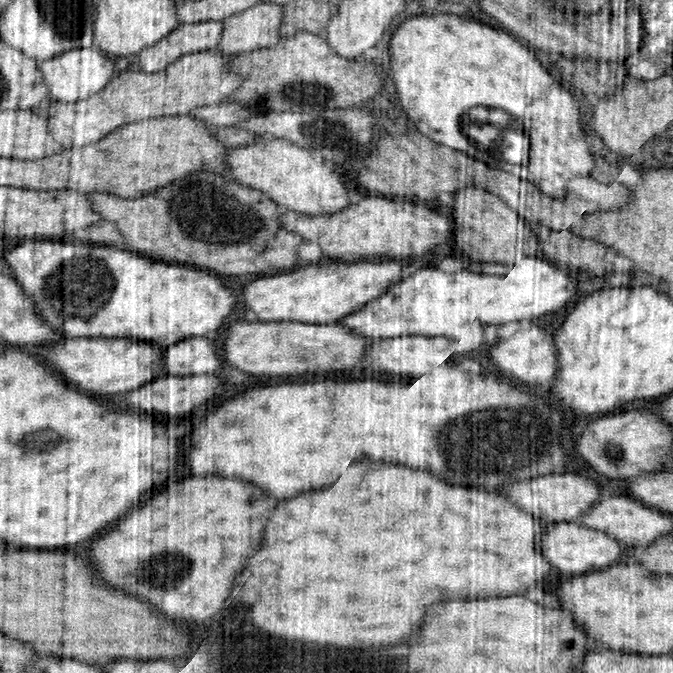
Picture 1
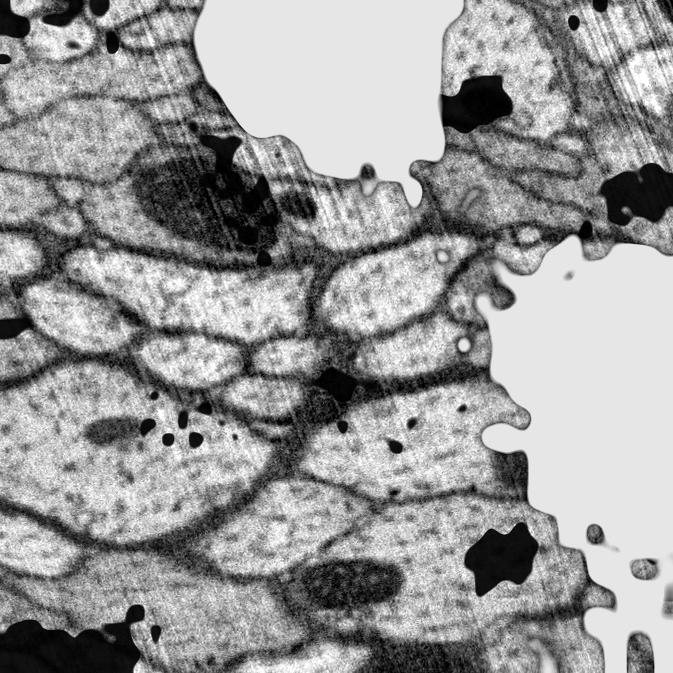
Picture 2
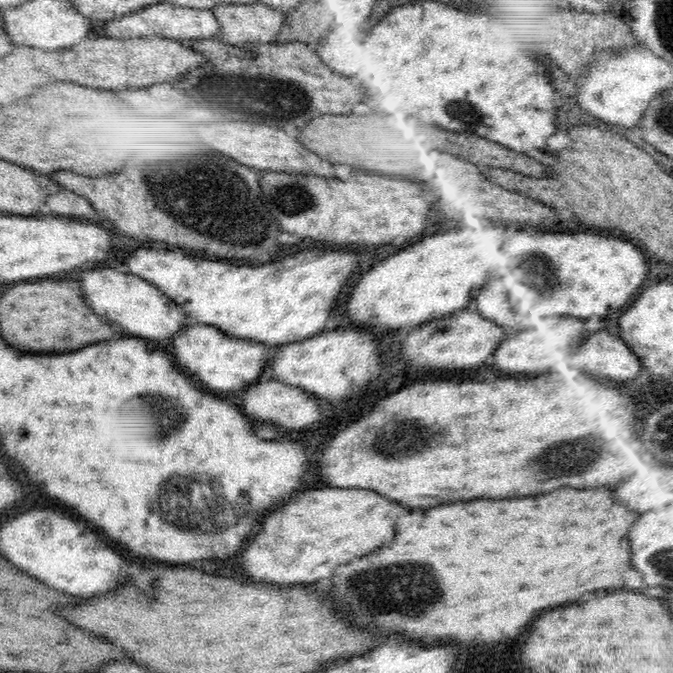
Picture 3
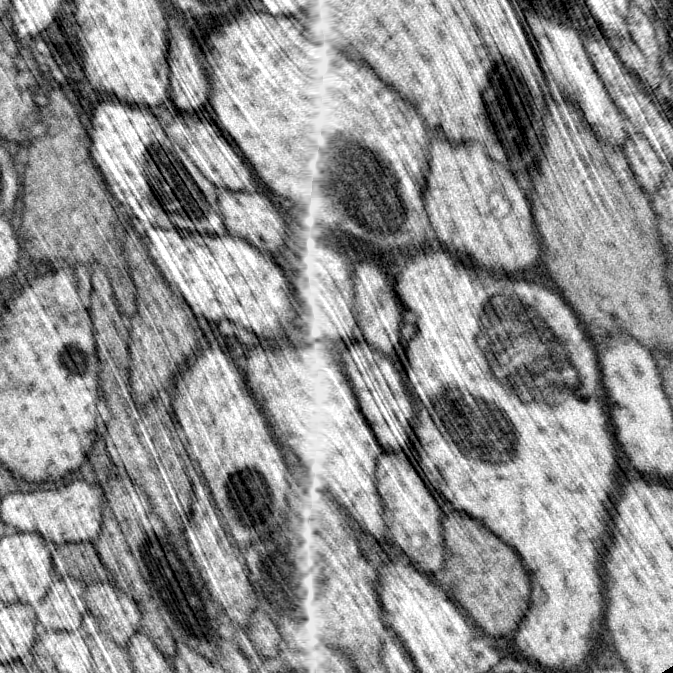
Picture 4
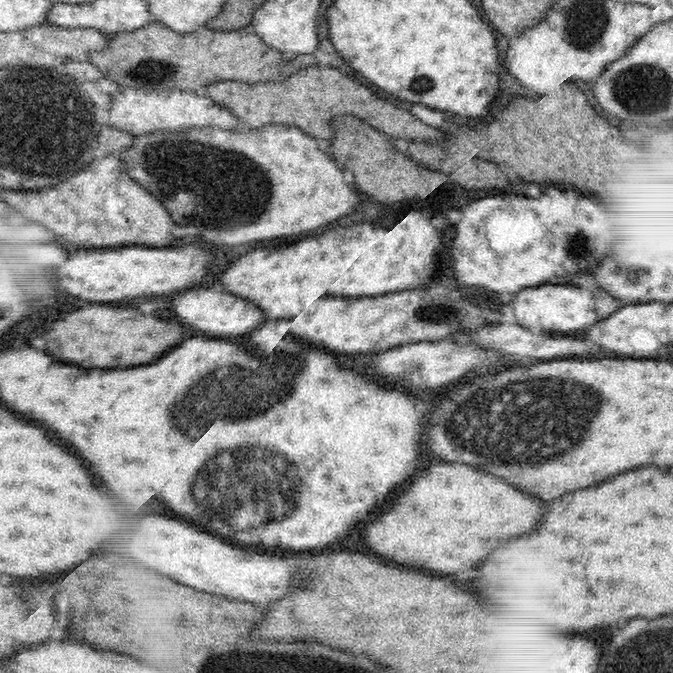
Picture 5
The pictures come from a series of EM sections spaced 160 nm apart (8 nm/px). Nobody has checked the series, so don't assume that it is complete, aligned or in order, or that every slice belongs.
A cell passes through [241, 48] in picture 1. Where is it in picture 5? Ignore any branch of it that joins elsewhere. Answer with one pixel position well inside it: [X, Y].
[183, 12]

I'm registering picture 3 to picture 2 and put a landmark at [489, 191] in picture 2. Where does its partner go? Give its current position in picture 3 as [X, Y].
[489, 197]

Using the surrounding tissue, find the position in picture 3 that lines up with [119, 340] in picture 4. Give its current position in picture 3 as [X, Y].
[444, 146]

